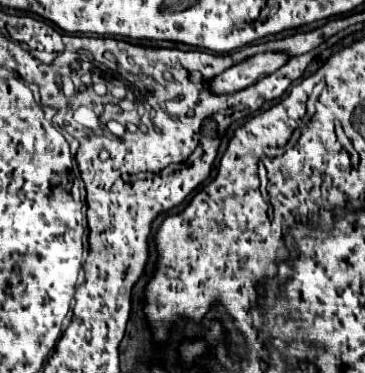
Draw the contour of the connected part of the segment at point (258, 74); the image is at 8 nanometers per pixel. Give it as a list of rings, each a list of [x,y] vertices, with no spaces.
[[[275,50],[255,54],[255,56],[239,62],[239,64],[227,68],[217,78],[213,78],[213,82],[211,82],[213,92],[229,94],[229,92],[243,90],[243,88],[263,80],[265,76],[273,74],[281,66],[285,66],[289,62],[289,58],[291,56],[287,52],[275,52]]]

